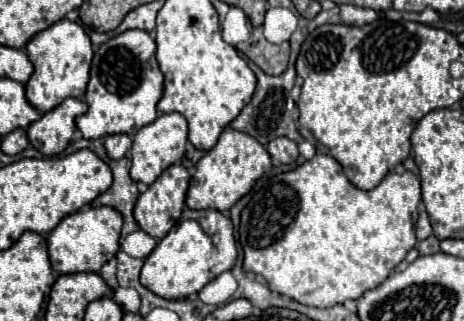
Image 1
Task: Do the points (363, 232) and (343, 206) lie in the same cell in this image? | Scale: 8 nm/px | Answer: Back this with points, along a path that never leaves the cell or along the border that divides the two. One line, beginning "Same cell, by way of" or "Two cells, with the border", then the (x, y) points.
Same cell, by way of (351, 220)

